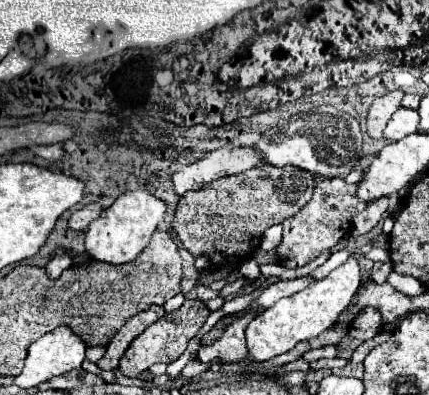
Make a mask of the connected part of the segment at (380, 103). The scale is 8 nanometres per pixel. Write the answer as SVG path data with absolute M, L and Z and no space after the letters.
M394 90L372 102L368 116L366 116L366 130L368 130L370 138L374 138L374 140L382 138L382 130L386 128L390 116L400 108L402 98L404 98L404 92Z

